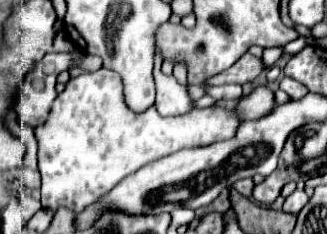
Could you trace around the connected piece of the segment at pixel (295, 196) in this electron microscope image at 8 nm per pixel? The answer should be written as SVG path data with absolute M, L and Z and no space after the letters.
M293 191L293 193L285 199L285 203L283 203L283 211L297 215L297 213L305 207L307 201L309 201L309 197L307 197L305 191Z

